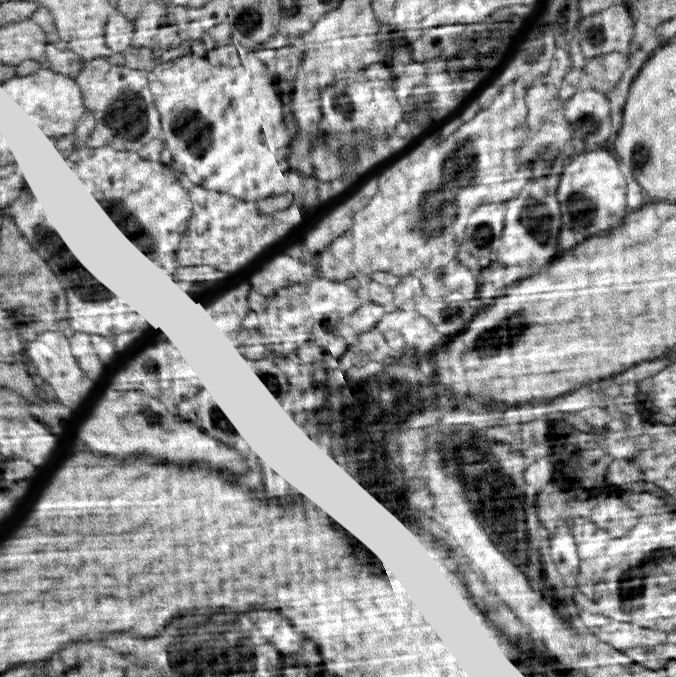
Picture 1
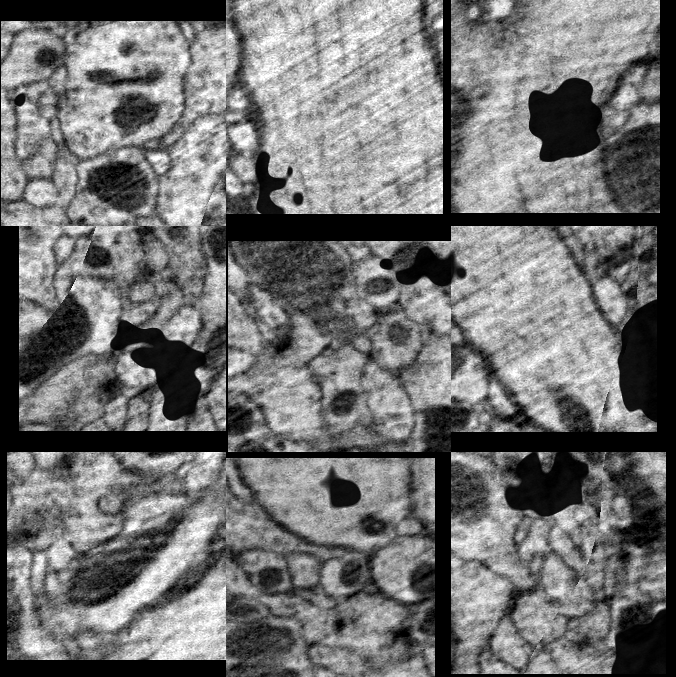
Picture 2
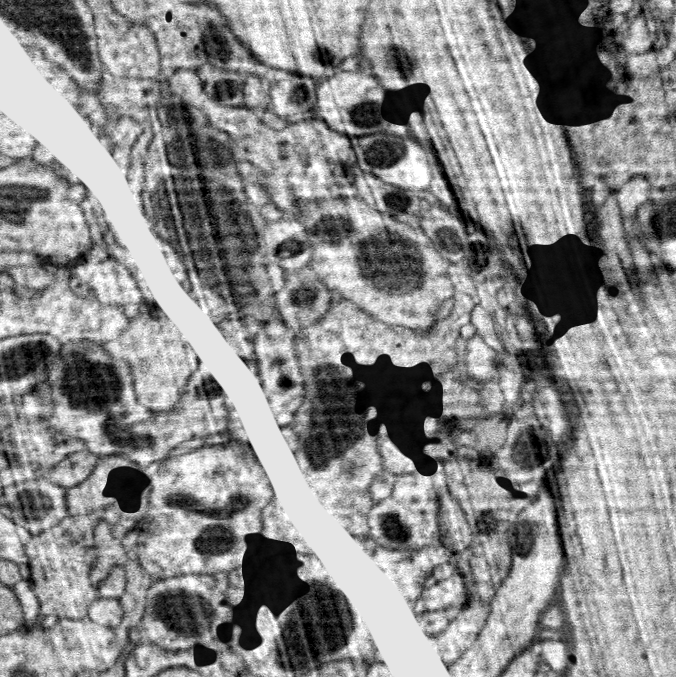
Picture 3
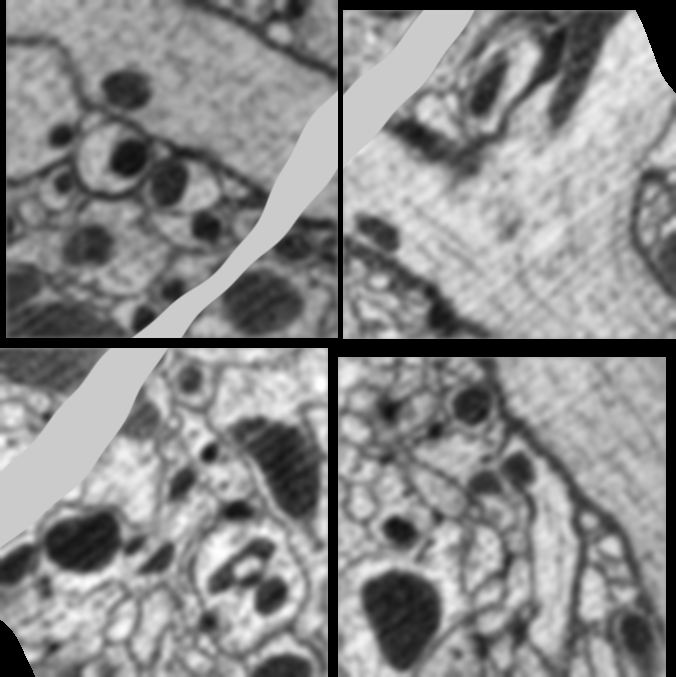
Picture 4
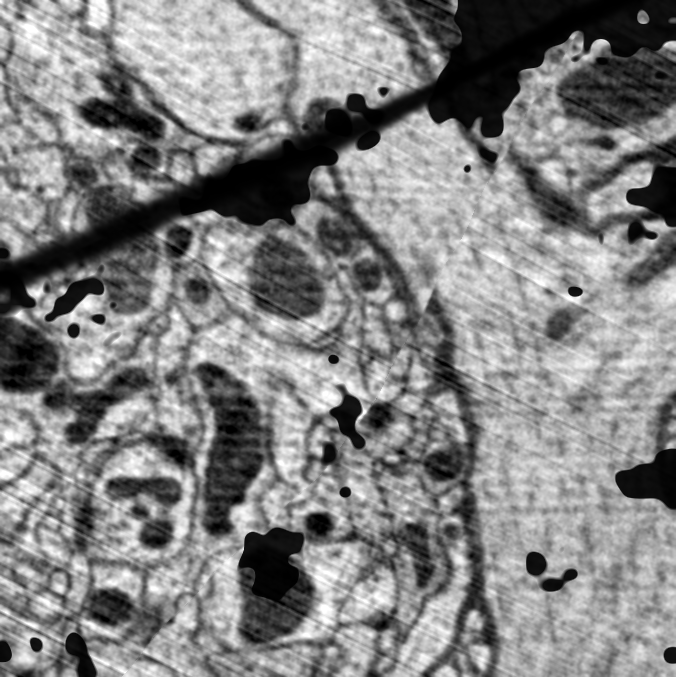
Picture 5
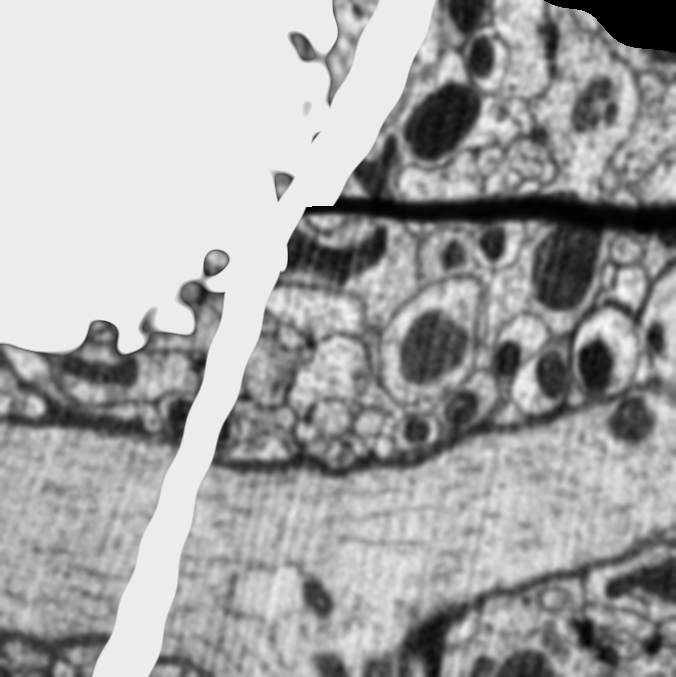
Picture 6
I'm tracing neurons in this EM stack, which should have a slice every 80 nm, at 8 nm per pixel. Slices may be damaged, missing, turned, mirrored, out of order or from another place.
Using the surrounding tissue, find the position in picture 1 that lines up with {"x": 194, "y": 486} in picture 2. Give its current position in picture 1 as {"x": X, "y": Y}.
{"x": 586, "y": 621}

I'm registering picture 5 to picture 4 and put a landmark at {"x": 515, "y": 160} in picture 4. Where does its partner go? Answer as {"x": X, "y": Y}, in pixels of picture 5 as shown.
{"x": 599, "y": 273}

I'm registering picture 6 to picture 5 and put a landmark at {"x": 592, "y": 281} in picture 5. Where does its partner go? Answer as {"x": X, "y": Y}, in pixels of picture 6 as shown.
{"x": 344, "y": 635}

